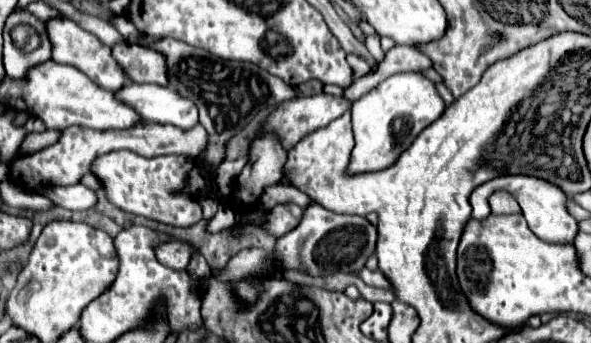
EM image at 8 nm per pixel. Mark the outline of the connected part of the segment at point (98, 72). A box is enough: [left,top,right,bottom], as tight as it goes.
[46,17,126,91]

